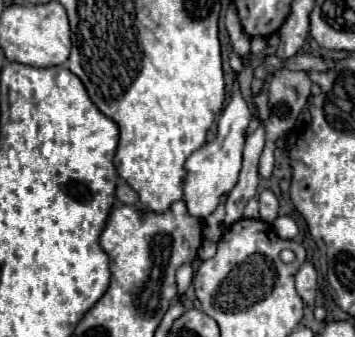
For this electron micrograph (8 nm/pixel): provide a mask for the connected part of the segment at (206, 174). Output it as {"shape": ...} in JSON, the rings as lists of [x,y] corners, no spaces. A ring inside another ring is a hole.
{"shape":[[[232,50],[229,56],[229,63],[237,77],[233,82],[233,93],[230,103],[222,109],[220,117],[218,117],[218,133],[214,137],[214,141],[206,143],[204,147],[200,147],[198,151],[194,151],[188,161],[186,161],[186,181],[184,181],[184,201],[188,205],[190,215],[198,217],[198,219],[206,219],[220,203],[222,193],[232,191],[232,187],[238,181],[238,173],[242,167],[242,149],[244,149],[244,139],[246,139],[246,129],[250,123],[250,107],[244,101],[242,93],[240,93],[238,76],[243,70],[244,65],[241,58]]]}

